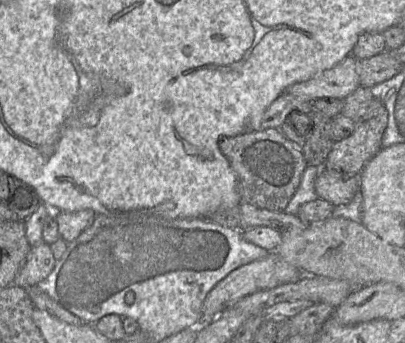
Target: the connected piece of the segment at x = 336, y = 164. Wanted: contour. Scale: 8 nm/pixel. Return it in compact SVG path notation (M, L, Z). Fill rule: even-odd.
M374 97L353 120L353 133L334 144L325 167L343 175L359 176L366 164L382 149L388 111L382 101Z

